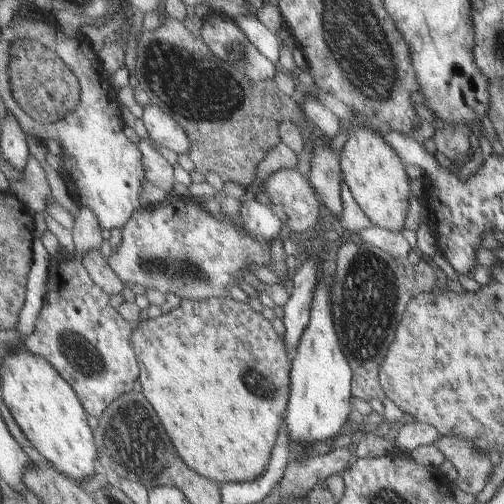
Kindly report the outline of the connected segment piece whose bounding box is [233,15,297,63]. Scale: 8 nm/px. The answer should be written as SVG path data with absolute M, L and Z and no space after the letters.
M241 15L235 22L239 24L245 36L255 45L271 62L279 62L279 48L286 43L292 49L297 46L294 36L289 36L281 27L279 34L273 34L267 26L264 26L257 17Z

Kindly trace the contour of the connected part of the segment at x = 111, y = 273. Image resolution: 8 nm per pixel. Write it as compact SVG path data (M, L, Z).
M99 247L89 249L82 256L82 262L87 267L89 274L92 274L95 282L109 294L119 294L125 288L122 278L116 275L116 272L108 263L108 258L101 254Z

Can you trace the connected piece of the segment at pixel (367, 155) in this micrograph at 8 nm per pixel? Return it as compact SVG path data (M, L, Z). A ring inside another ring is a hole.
M359 125L349 130L348 139L341 150L342 171L345 184L352 190L360 209L373 226L388 231L400 232L407 210L407 176L401 159L376 131Z

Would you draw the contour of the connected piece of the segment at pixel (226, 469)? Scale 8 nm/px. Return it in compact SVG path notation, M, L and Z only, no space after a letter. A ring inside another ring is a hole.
M231 296L209 300L178 300L173 302L170 311L158 317L141 321L134 328L132 342L140 364L139 381L143 393L149 399L149 402L155 406L157 414L161 414L161 422L165 422L165 428L169 430L169 436L173 438L181 458L200 475L218 481L220 485L254 481L259 478L268 469L272 450L275 448L277 437L280 434L280 426L285 422L291 390L291 356L289 356L284 340L277 332L272 321L267 320L261 312L253 310L248 302L237 301Z

